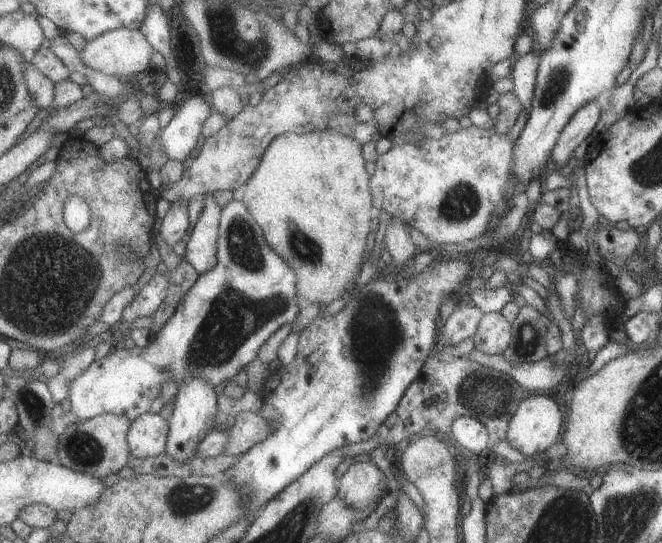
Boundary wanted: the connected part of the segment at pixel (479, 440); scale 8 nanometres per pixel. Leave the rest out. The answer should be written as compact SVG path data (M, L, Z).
M473 416L458 418L453 426L453 434L463 448L478 455L491 446L490 429L482 419Z

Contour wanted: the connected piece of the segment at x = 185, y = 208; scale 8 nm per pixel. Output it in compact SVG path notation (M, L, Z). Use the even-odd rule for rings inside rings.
M180 201L171 203L167 216L159 223L157 233L164 237L172 246L176 246L192 228L190 220L190 203Z

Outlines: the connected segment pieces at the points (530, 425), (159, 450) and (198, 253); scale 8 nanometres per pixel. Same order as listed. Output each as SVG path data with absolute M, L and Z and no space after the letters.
M533 395L523 400L512 419L509 439L512 446L528 456L543 455L562 441L560 404L550 396Z
M148 413L133 422L129 441L134 456L140 459L157 457L167 452L171 421L159 413Z
M214 193L204 196L205 207L188 243L186 258L204 273L219 265L219 242L221 239L221 218L223 207L218 204Z

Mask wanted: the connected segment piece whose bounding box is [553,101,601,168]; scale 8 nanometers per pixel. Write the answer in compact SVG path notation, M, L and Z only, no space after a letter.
M592 101L588 105L584 105L574 117L571 122L563 130L560 137L559 144L556 145L553 154L553 160L561 168L568 164L572 152L584 142L584 138L594 130L594 126L598 124L600 118L600 105L596 101Z

